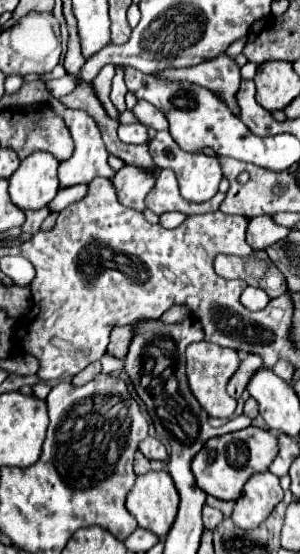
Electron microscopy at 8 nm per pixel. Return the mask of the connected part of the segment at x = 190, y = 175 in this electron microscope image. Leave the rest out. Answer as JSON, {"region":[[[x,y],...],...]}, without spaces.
{"region":[[[158,131],[156,137],[148,143],[148,147],[150,147],[150,155],[154,159],[154,165],[158,165],[158,169],[170,169],[170,171],[176,173],[176,179],[178,179],[178,185],[180,185],[180,195],[186,201],[202,203],[202,201],[208,201],[210,197],[214,197],[218,193],[222,169],[220,169],[220,163],[218,163],[216,157],[206,157],[204,153],[182,151],[174,143],[174,139],[170,137],[168,131]]]}

